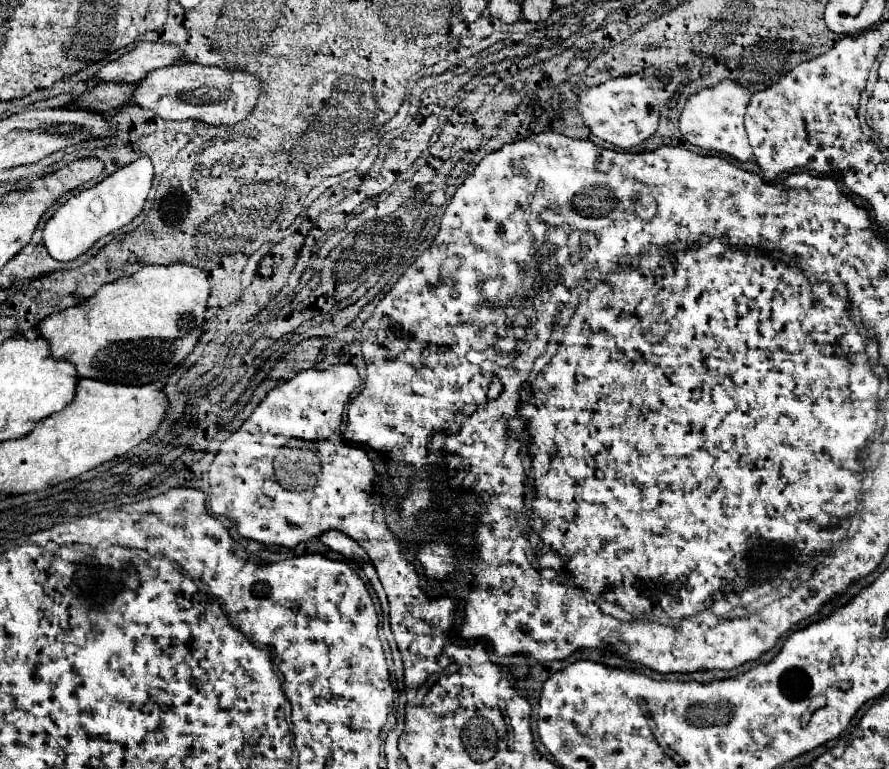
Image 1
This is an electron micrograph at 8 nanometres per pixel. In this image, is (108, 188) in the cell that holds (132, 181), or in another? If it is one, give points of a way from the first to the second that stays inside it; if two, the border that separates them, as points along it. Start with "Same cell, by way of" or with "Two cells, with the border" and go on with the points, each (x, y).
Same cell, by way of (120, 187)

